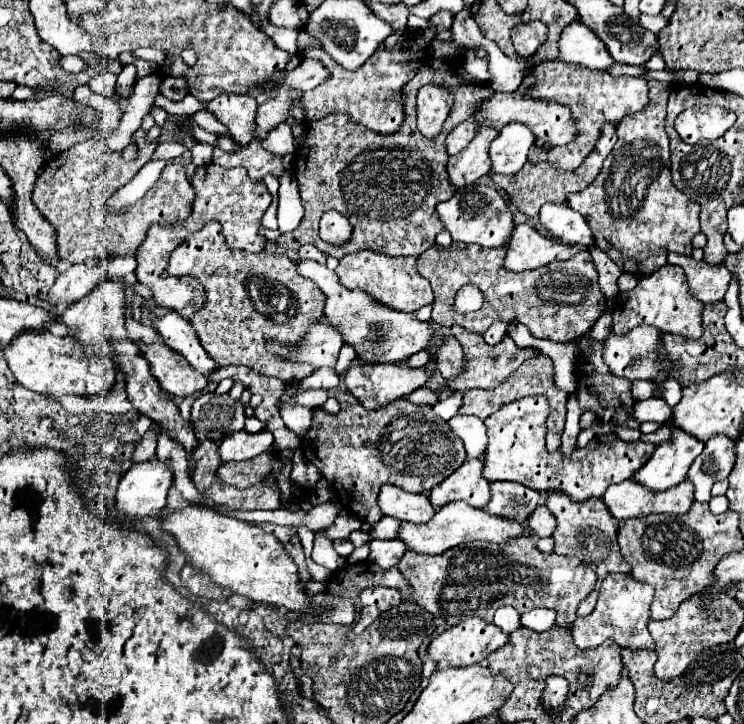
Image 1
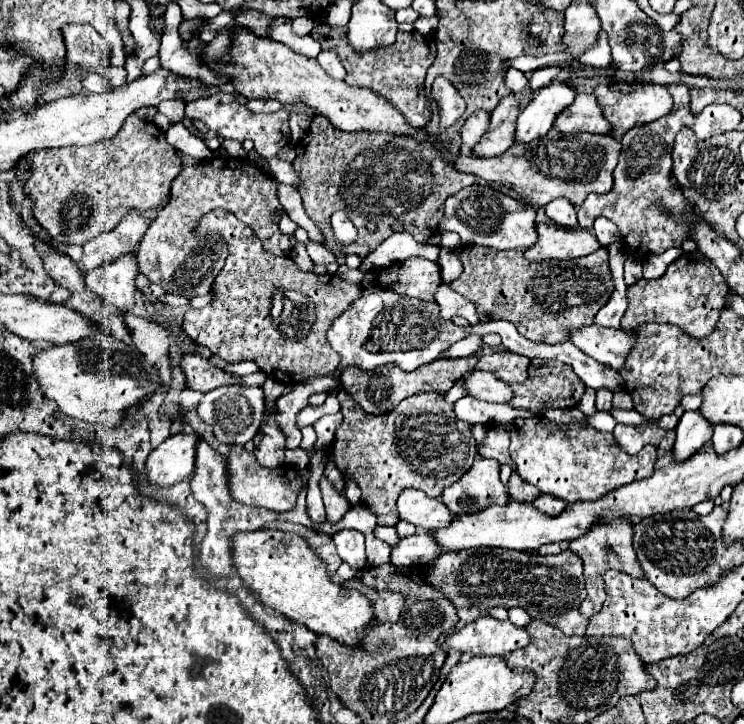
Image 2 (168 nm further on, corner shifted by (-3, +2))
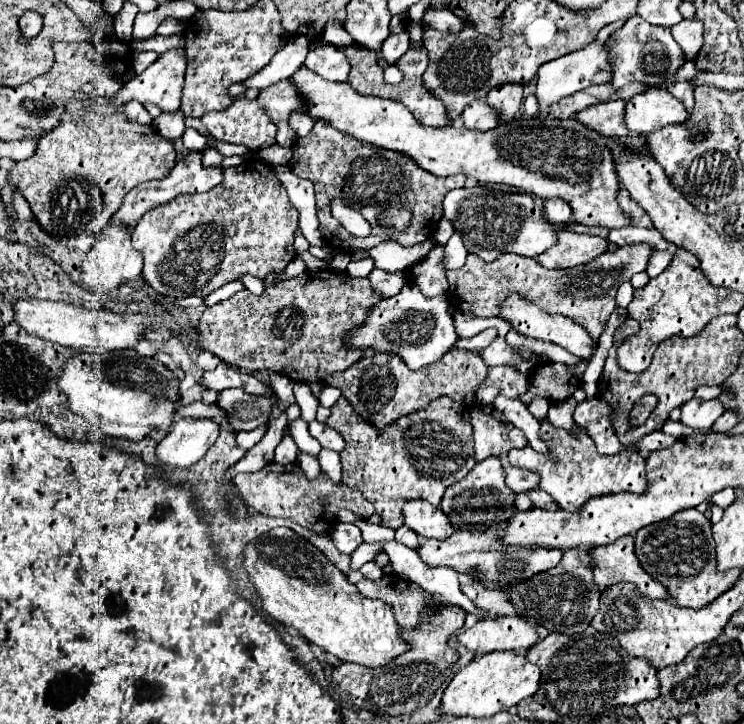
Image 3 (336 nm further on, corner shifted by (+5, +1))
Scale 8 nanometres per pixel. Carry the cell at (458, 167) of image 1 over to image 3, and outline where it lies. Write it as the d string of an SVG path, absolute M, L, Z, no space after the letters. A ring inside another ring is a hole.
M496 85L496 89L492 89L492 93L488 93L486 101L492 109L498 111L502 123L512 119L522 105L522 85Z

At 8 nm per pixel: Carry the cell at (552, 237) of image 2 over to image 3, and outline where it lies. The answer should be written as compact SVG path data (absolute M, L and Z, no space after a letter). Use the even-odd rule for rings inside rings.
M560 229L558 243L538 255L536 261L546 269L566 269L596 259L600 253L606 251L606 247L608 241L602 237L580 235L568 229Z

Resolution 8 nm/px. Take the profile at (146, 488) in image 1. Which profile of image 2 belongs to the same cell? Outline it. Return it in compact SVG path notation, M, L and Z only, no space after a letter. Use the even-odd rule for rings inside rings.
M180 432L168 436L158 448L154 448L146 462L146 472L152 484L172 486L192 474L196 464L198 432Z

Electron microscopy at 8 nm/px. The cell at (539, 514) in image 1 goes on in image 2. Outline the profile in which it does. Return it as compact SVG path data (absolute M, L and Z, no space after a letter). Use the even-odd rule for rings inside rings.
M540 494L532 504L534 504L538 510L542 510L542 512L546 512L546 514L550 514L550 516L558 516L558 514L566 508L568 502L556 498L556 496L550 496L550 494Z

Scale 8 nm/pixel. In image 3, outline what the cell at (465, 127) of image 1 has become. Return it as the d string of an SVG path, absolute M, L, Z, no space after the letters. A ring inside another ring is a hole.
M476 101L468 105L468 109L464 109L462 113L462 119L464 127L474 131L488 131L500 123L500 117L496 117L496 111L486 101Z

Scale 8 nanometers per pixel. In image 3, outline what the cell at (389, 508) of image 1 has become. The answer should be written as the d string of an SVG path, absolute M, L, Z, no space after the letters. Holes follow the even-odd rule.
M410 499L402 507L404 515L404 525L416 531L422 537L432 537L432 539L444 539L450 537L454 527L446 513L440 507L430 505L428 501L422 499Z

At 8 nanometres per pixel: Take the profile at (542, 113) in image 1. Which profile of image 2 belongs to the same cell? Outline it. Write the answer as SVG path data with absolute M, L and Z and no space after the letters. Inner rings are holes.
M580 92L572 106L568 106L554 122L560 132L592 132L592 134L610 134L608 120L602 114L602 108L594 94Z

